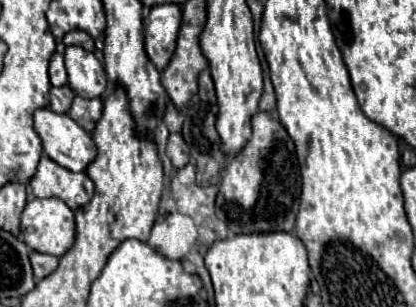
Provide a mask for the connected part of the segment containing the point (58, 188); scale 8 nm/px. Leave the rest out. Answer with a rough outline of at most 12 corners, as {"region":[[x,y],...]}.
{"region":[[41,157],[29,187],[73,211],[95,195],[85,173]]}

